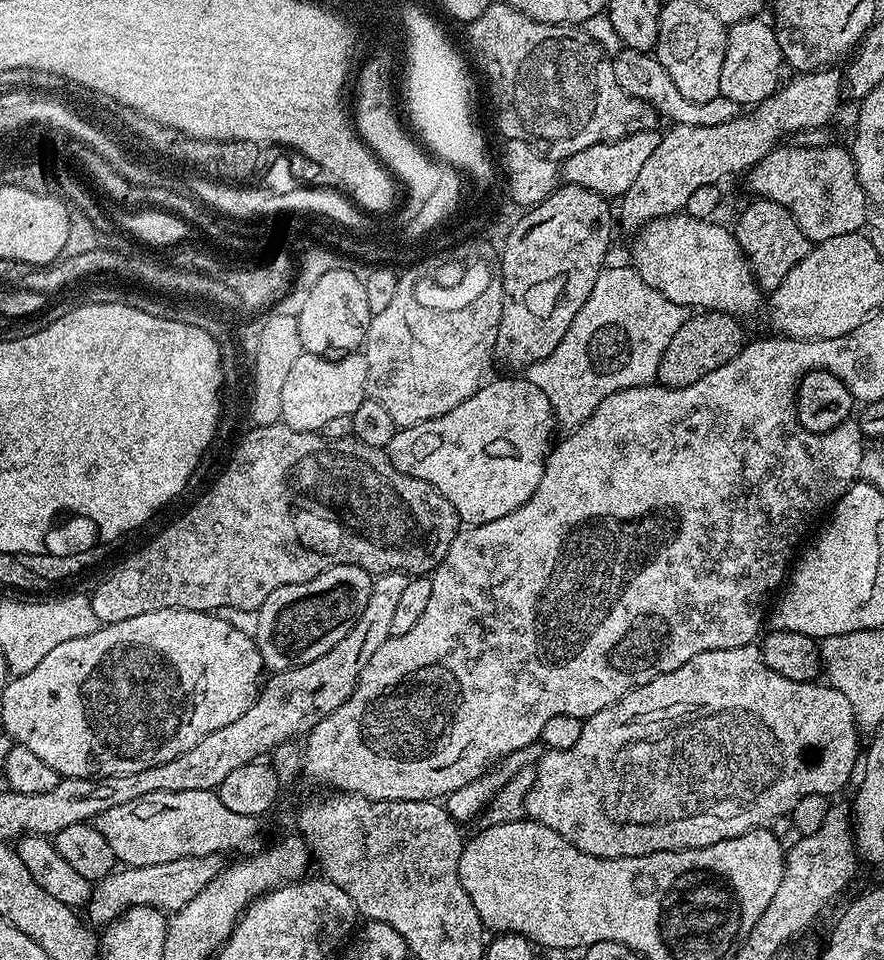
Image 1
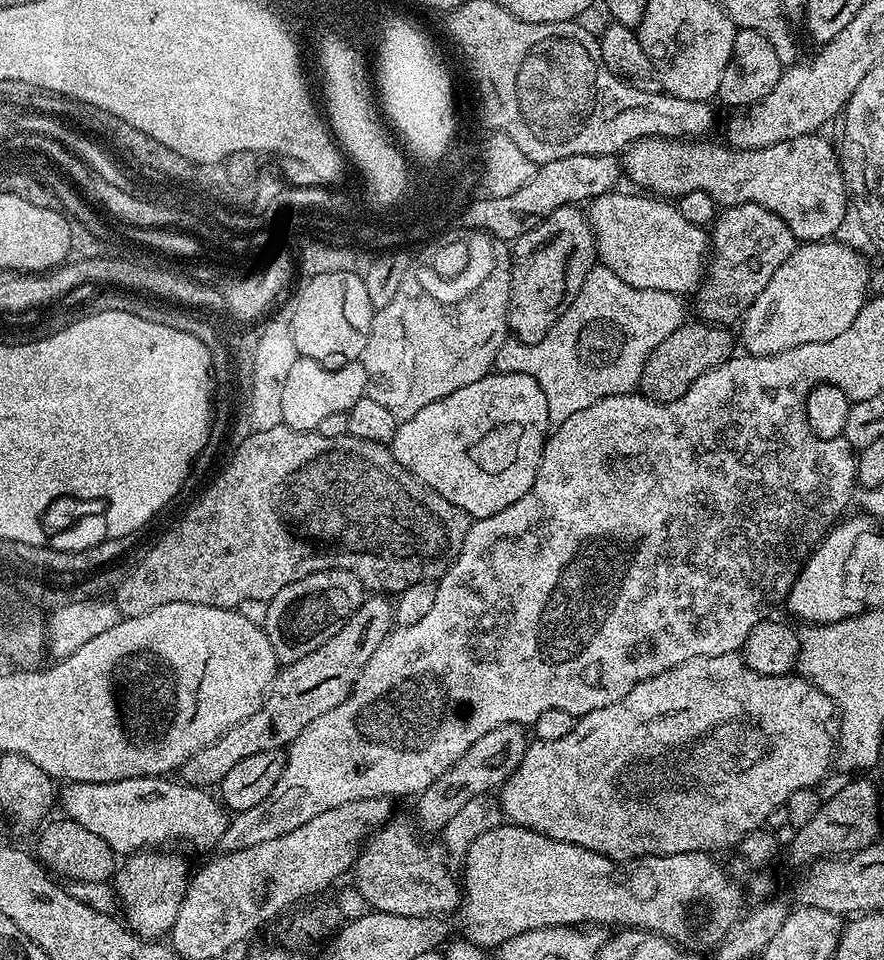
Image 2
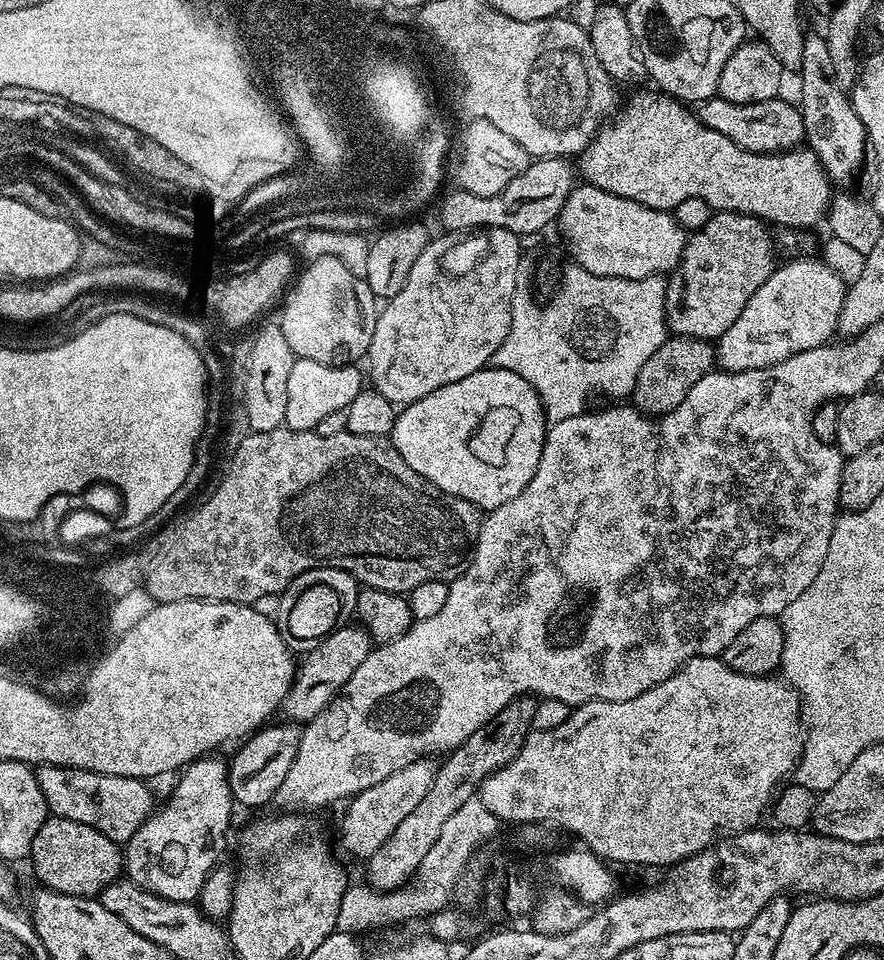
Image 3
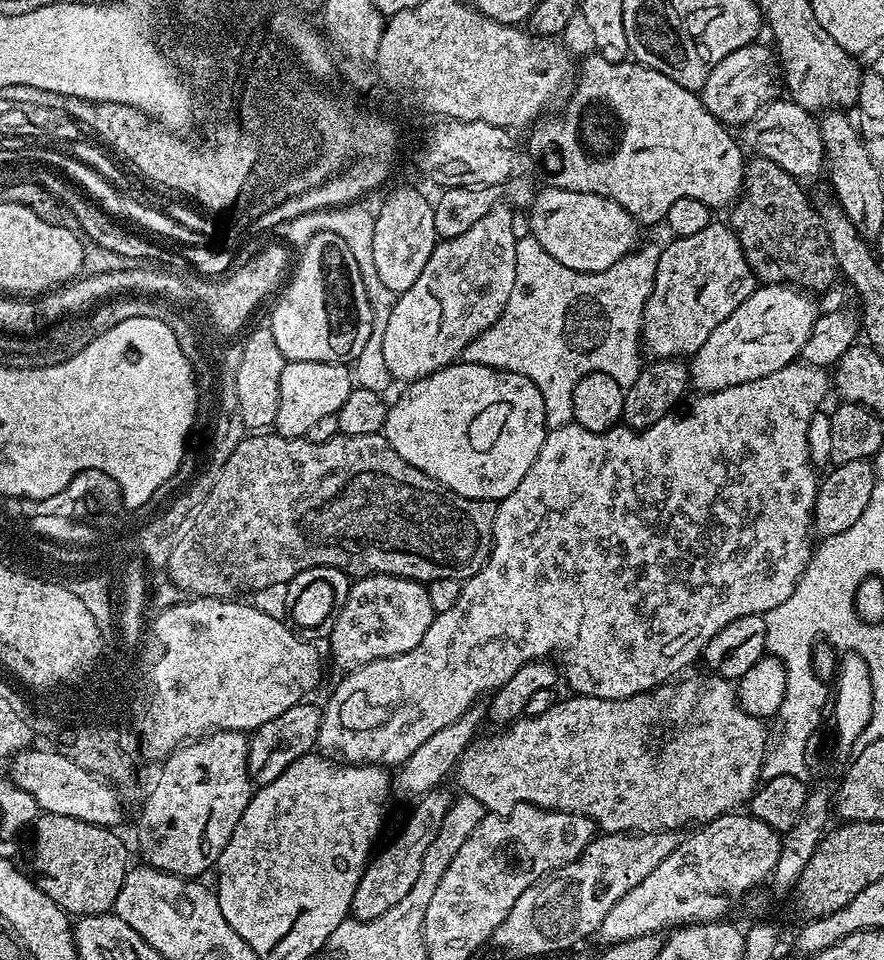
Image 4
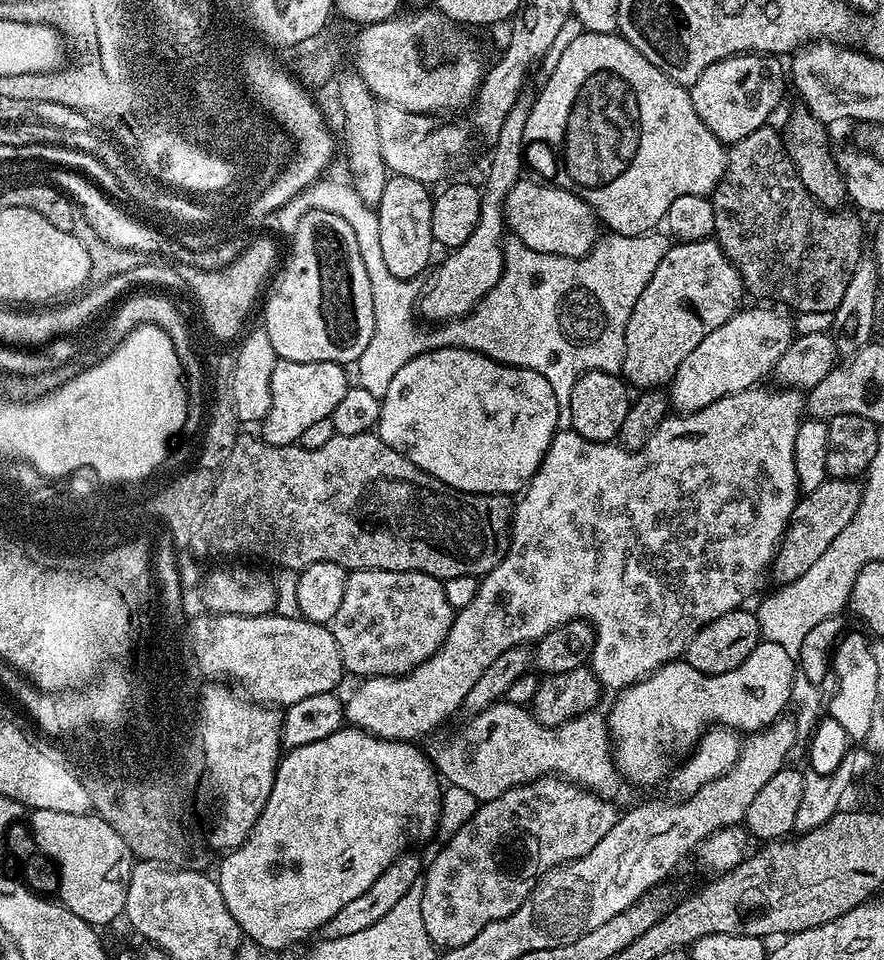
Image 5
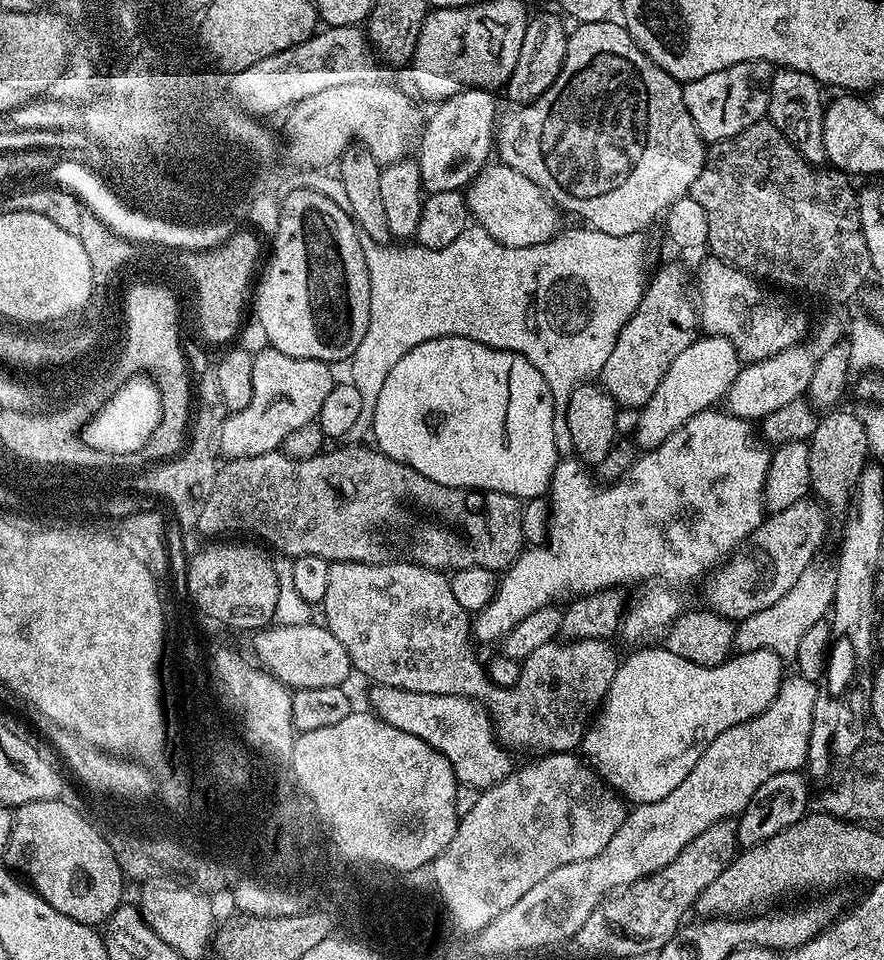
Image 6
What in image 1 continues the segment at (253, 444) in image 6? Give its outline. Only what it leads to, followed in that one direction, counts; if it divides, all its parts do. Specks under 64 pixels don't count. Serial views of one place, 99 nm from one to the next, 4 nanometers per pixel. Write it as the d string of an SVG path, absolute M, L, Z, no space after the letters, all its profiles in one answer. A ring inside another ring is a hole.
M353 350L339 358L315 356L305 352L294 362L286 383L282 386L280 420L299 432L319 432L321 426L342 414L352 416L366 398L368 363L363 351Z

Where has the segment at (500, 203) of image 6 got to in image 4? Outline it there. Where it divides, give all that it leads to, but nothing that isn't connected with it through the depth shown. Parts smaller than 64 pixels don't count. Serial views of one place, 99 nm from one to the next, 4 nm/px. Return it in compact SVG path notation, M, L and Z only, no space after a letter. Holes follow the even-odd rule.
M545 186L537 191L536 198L531 201L528 210L531 235L536 237L536 241L544 247L546 254L550 254L550 258L558 258L558 262L562 262L562 266L570 266L570 270L601 272L614 266L614 262L628 255L638 244L636 241L638 225L635 218L622 206L618 206L618 202L605 196Z

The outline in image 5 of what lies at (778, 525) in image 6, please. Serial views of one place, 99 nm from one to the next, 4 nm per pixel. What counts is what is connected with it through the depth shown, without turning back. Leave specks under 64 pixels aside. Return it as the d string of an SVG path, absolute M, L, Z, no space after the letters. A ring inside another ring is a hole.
M829 478L822 482L822 486L818 486L818 490L803 493L794 506L794 514L772 560L771 579L773 576L776 579L775 583L782 585L802 578L802 574L806 574L806 570L810 570L810 566L814 566L814 561L826 551L826 546L830 546L830 542L834 542L834 538L838 538L838 534L842 534L842 530L850 526L860 505L861 495L862 484L856 478Z

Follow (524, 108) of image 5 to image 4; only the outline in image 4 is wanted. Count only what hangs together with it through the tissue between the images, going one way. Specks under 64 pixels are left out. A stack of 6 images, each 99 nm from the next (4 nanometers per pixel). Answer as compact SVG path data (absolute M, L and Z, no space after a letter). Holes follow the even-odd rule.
M497 202L470 226L470 230L466 230L466 234L453 240L440 240L414 286L397 295L382 334L382 358L386 358L386 370L393 381L421 380L423 376L432 376L449 364L457 363L466 346L498 322L502 310L506 310L506 302L510 302L510 290L514 290L518 231L511 211L513 209L507 203Z

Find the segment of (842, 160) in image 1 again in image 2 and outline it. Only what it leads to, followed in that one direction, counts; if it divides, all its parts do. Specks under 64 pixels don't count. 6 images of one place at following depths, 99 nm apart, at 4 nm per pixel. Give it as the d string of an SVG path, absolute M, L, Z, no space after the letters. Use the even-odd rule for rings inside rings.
M813 134L783 140L774 146L758 150L742 150L729 148L723 143L704 144L708 142L685 142L680 138L650 136L647 140L637 140L627 149L626 176L640 187L637 189L660 198L679 198L694 190L702 190L710 194L710 198L714 198L718 206L724 208L733 208L739 204L757 204L786 221L797 241L827 240L837 235L836 231L843 226L844 219L850 216L850 197L837 149L832 149L831 142L822 137L823 135Z

